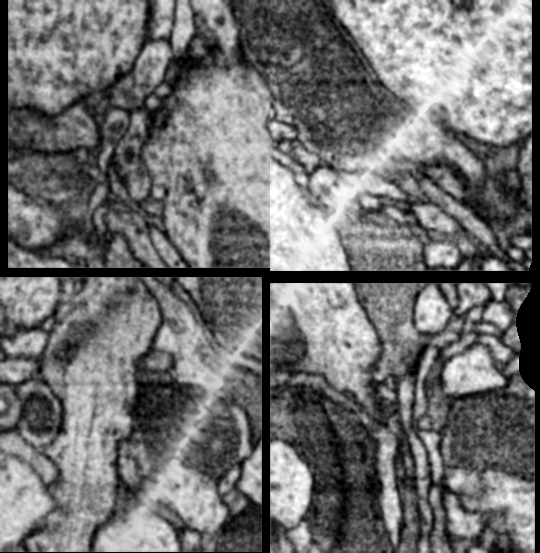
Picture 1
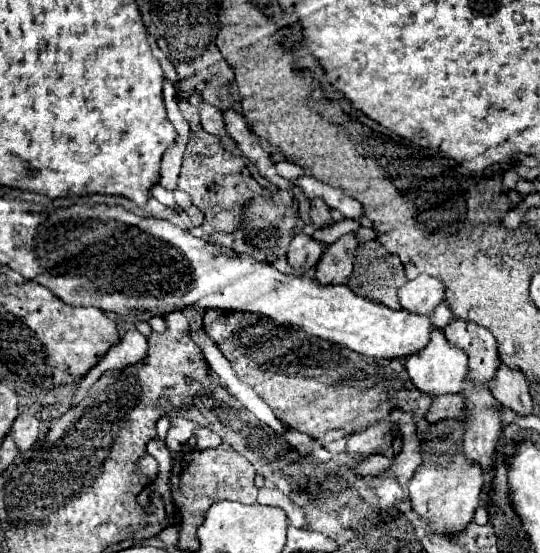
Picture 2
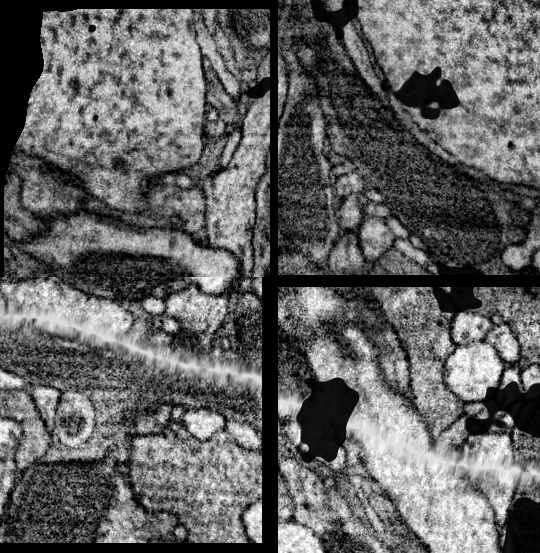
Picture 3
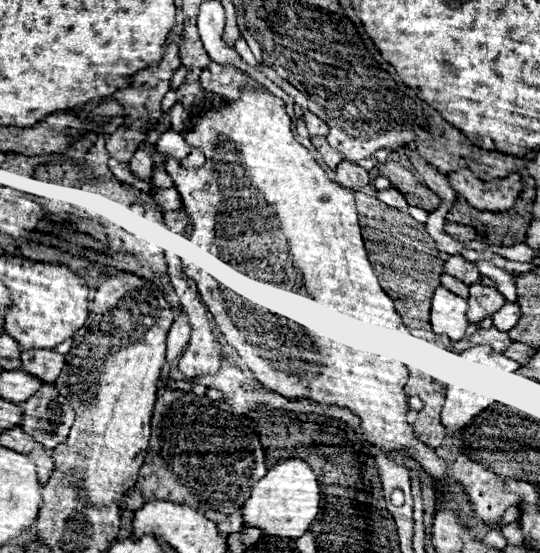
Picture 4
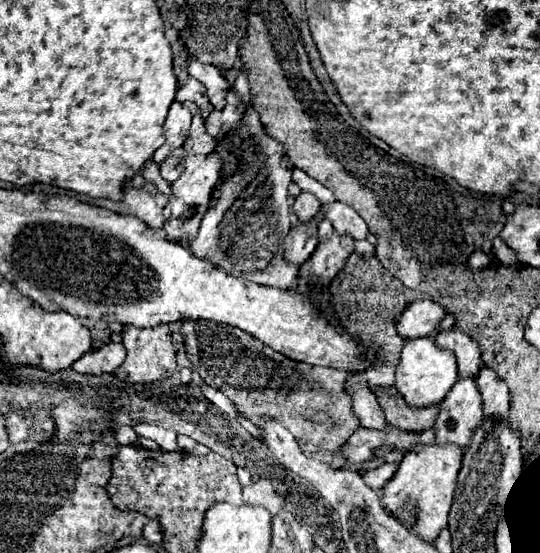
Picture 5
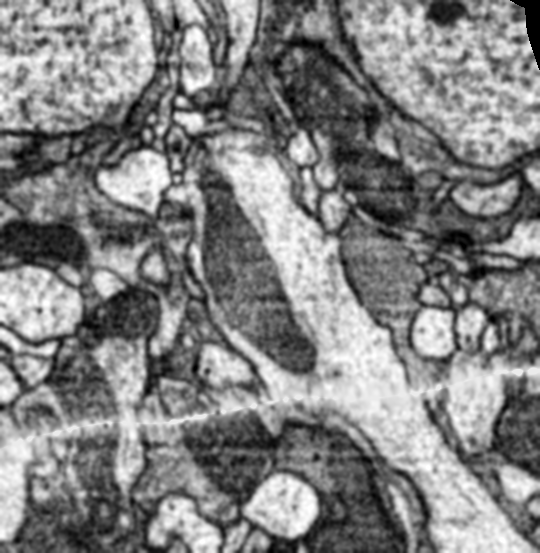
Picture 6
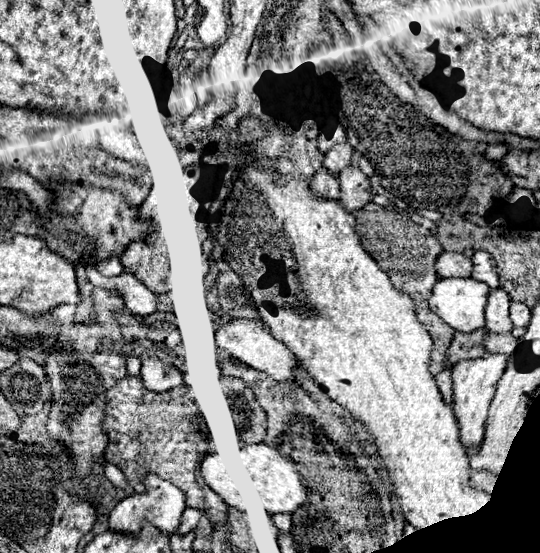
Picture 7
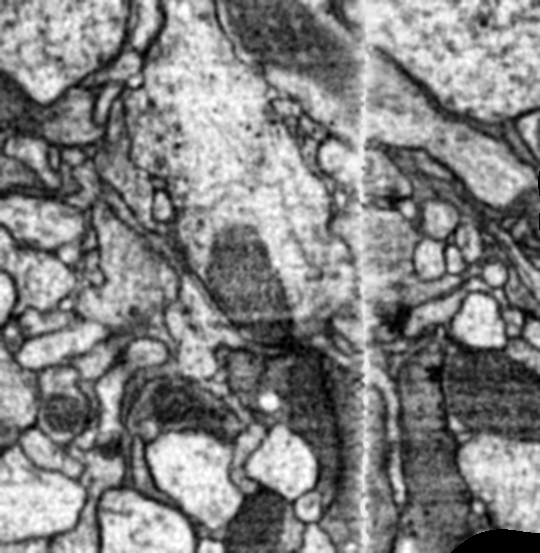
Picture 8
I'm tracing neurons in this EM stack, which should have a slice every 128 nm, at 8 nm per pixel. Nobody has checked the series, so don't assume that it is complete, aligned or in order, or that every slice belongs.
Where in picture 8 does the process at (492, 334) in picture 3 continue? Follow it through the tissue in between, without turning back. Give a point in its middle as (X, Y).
(440, 220)

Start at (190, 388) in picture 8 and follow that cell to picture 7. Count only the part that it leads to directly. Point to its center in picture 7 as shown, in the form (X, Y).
(167, 433)

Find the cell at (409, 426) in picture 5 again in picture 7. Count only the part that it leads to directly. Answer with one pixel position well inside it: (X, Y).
(492, 344)

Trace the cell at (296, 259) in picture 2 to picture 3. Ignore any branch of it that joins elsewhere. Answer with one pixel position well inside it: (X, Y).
(350, 218)

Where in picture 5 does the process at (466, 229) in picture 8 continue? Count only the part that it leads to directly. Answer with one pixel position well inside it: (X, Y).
(461, 414)

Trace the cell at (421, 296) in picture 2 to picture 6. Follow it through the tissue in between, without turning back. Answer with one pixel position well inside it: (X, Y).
(429, 296)

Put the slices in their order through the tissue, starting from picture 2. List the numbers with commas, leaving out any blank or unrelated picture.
2, 5, 3, 7, 6, 4, 1, 8

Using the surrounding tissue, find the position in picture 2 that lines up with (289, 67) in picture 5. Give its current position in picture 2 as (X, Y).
(285, 46)

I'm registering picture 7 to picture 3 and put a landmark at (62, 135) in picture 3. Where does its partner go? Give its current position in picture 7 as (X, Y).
(12, 90)

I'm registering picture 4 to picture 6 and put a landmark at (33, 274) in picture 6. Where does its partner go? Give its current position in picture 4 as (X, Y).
(42, 275)

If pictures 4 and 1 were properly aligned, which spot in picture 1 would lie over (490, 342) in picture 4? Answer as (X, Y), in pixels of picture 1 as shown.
(474, 357)

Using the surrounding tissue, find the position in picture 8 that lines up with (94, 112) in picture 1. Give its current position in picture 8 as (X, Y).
(81, 110)

